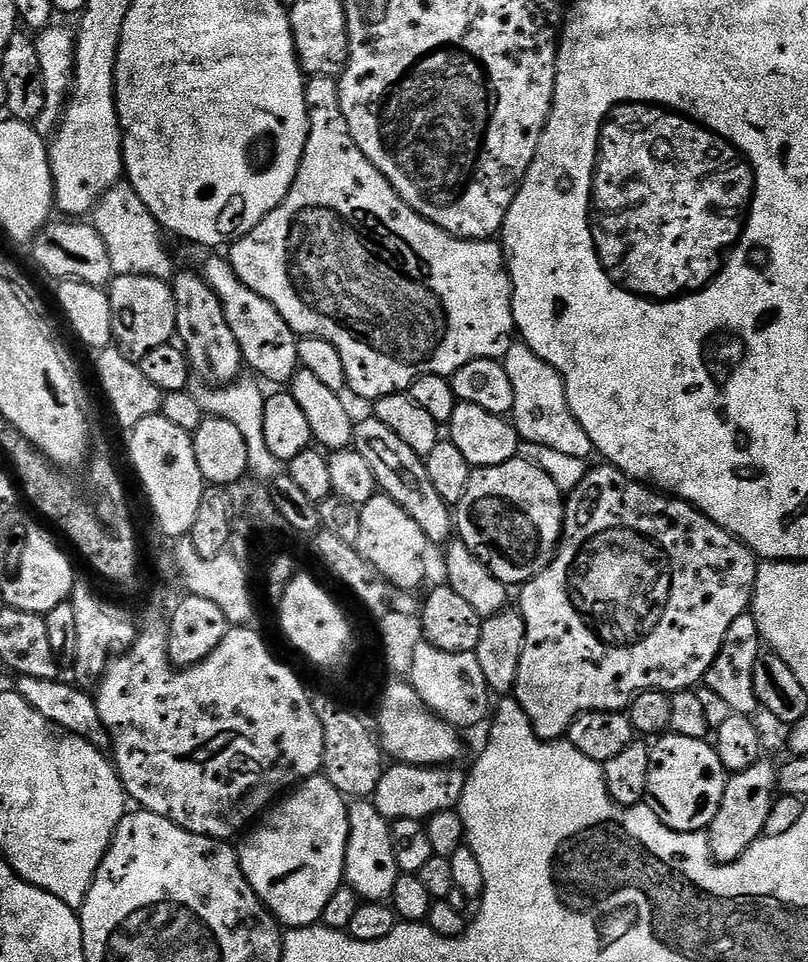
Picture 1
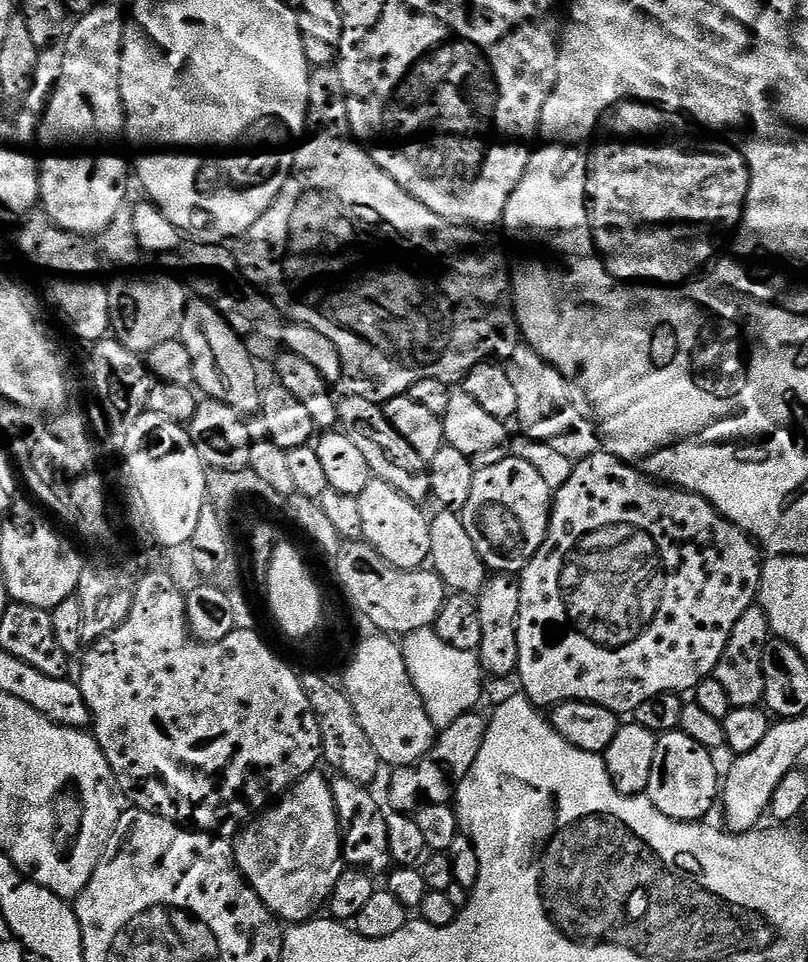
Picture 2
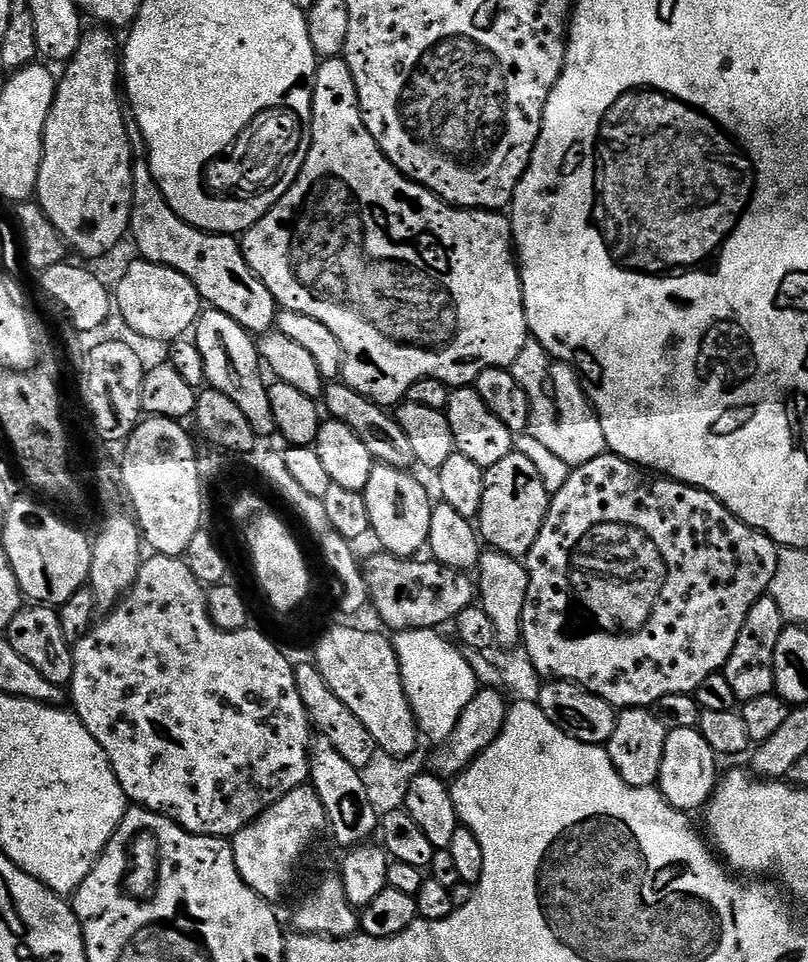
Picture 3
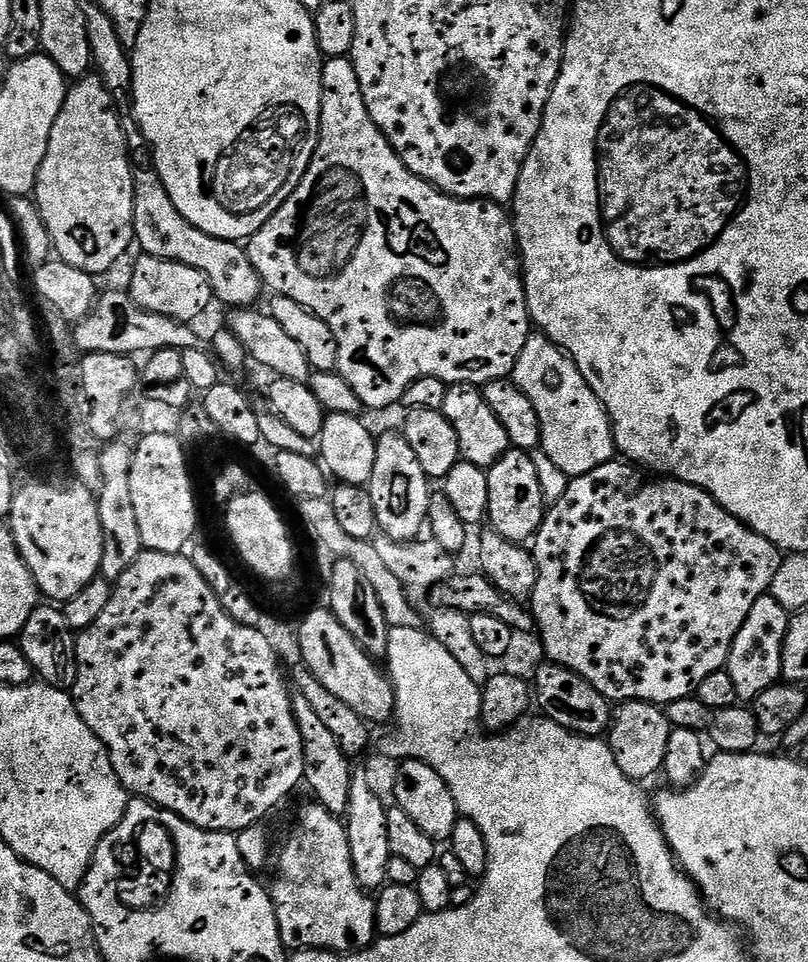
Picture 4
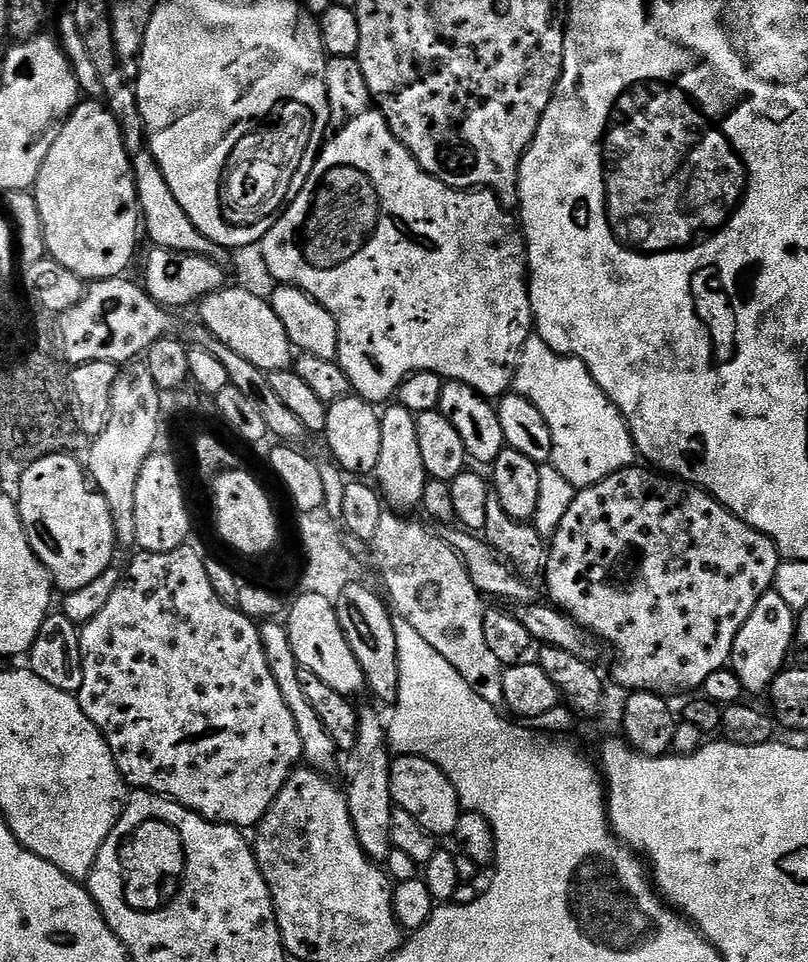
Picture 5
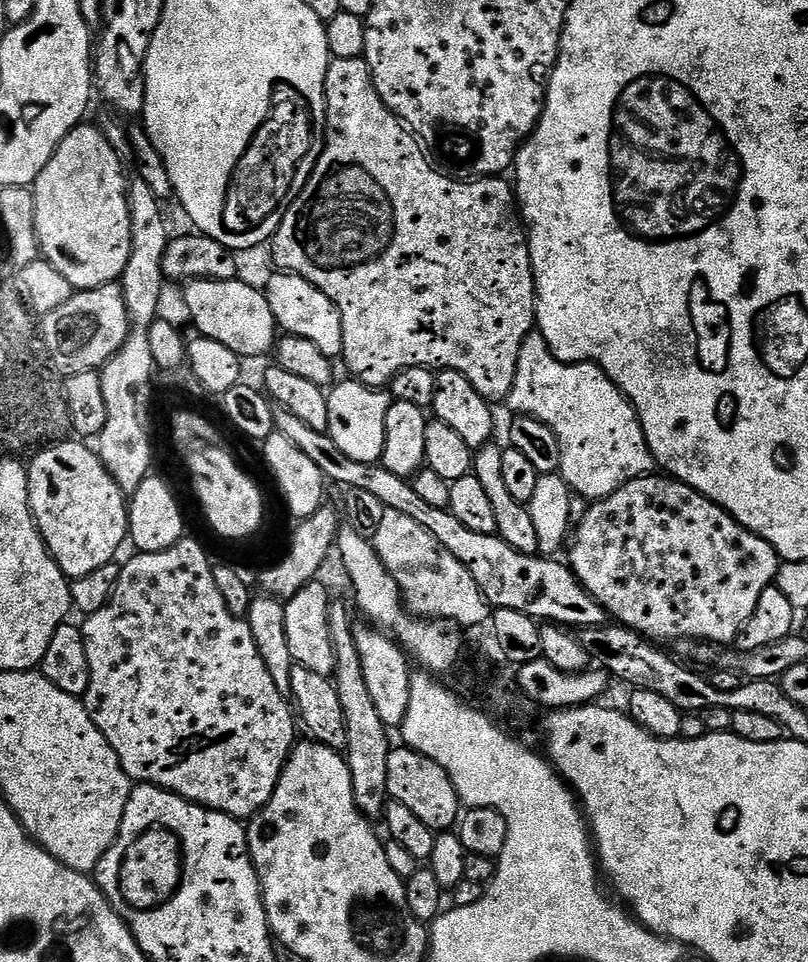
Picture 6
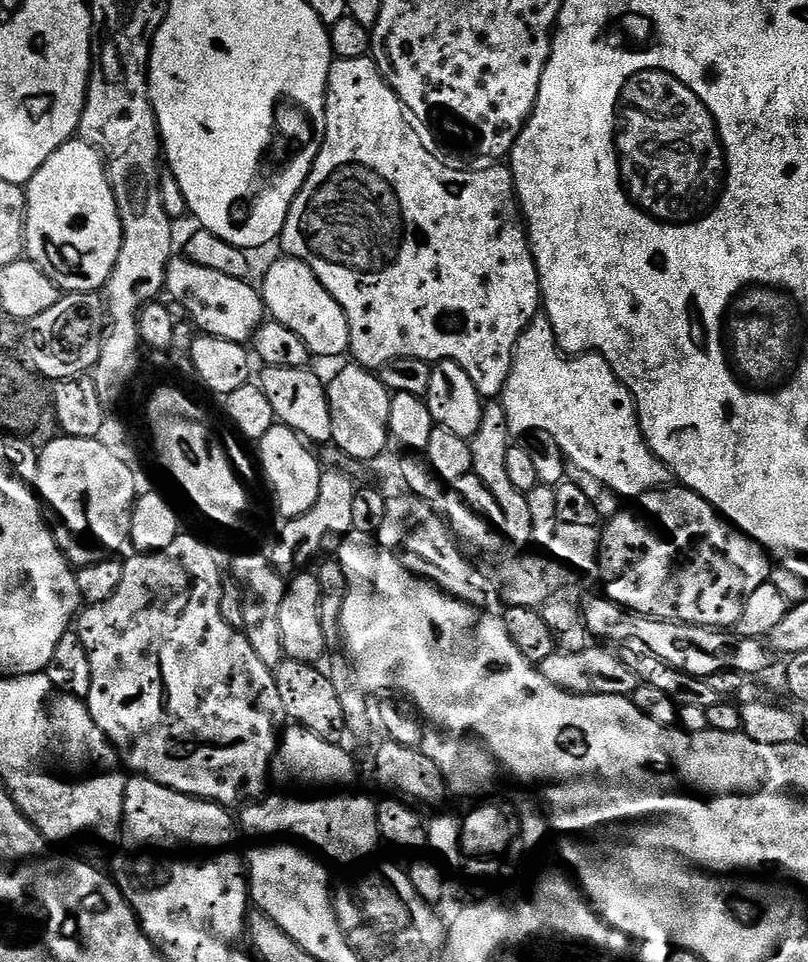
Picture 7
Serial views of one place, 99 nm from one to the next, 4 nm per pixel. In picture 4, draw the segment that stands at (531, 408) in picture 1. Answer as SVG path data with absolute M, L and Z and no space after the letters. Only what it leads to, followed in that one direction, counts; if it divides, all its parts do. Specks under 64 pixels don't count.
M543 334L529 335L510 377L538 410L542 449L569 478L590 474L617 455L612 419L572 357Z

